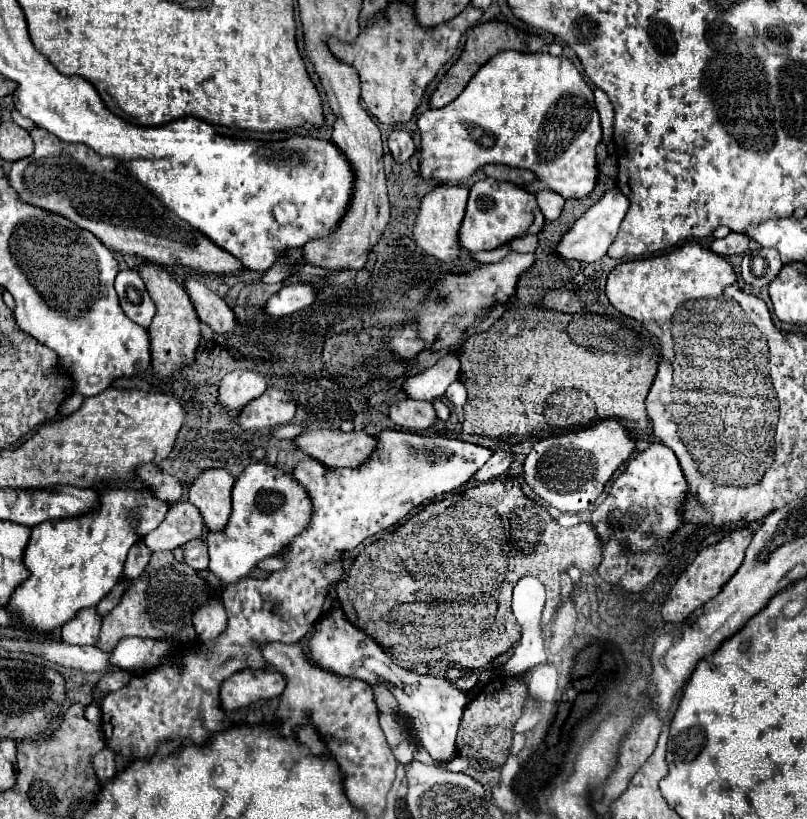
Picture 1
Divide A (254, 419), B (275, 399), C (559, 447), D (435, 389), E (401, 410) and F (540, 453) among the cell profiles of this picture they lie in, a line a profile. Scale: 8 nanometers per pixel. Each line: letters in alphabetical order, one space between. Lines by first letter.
A B
C F
D
E

